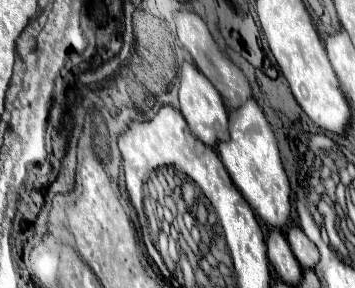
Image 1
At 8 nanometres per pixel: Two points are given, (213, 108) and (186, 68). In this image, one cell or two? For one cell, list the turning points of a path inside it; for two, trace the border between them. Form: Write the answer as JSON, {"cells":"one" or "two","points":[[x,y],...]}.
{"cells":"one","points":[[214,102]]}

